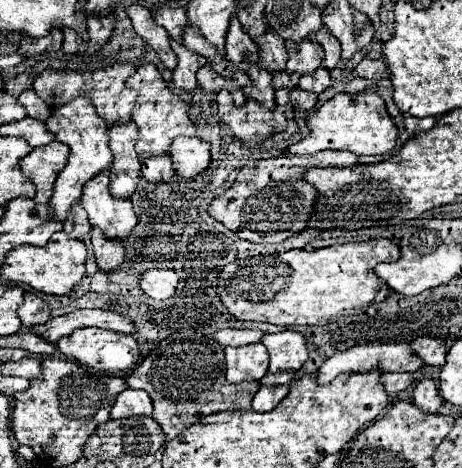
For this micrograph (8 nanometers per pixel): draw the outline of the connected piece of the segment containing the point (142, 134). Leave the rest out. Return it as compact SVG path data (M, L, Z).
M141 64L137 68L137 72L127 80L129 88L135 88L139 92L135 108L133 108L133 120L139 128L139 140L137 140L137 154L141 158L149 158L149 156L157 156L157 154L167 154L169 146L173 142L175 136L193 136L195 134L195 126L189 118L189 102L181 100L175 92L171 92L163 80L163 76L159 74L155 64Z

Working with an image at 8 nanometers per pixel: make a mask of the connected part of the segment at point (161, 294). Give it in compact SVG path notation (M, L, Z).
M145 270L139 278L139 288L155 298L155 300L167 300L175 294L175 288L177 288L177 274L173 270Z

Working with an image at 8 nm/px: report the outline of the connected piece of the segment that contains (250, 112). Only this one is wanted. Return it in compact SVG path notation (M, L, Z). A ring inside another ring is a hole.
M221 90L217 94L217 106L223 124L229 126L245 146L255 146L257 142L265 140L271 128L287 126L285 106L275 106L275 110L263 110L263 106L259 106L259 102L255 102L255 98L251 96L247 96L243 106L235 106L231 94L227 90Z

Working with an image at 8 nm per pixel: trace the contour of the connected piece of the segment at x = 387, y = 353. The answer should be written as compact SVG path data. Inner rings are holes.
M409 342L353 346L351 350L325 360L319 368L317 380L323 384L335 380L341 372L365 372L375 366L383 372L417 372L425 362L421 362L421 358L411 350Z

